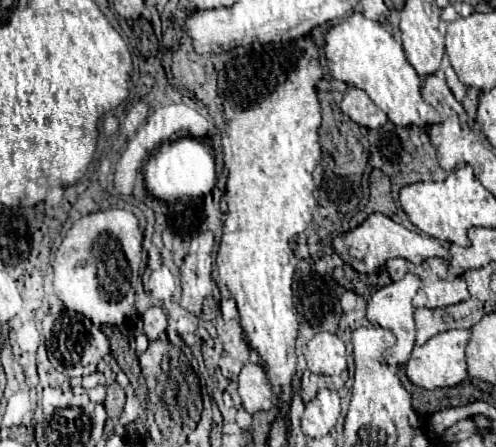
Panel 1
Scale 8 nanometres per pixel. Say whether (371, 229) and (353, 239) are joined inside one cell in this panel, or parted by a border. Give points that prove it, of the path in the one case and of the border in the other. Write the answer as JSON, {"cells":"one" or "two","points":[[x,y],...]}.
{"cells":"one","points":[[361,231]]}

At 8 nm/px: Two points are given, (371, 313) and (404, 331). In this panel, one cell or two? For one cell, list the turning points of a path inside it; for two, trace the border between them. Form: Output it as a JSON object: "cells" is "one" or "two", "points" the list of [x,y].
{"cells":"one","points":[[396,329]]}

